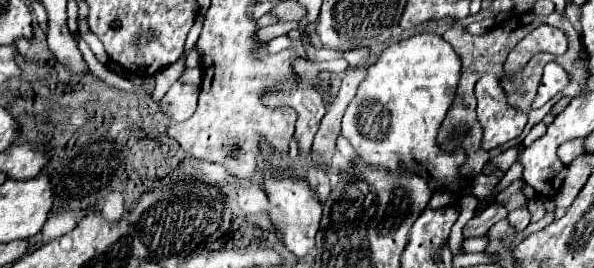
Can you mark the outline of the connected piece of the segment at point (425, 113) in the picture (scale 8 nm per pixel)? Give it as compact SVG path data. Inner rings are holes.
M434 32L414 34L384 48L376 60L368 64L366 78L344 112L344 138L350 140L368 164L396 172L398 164L404 162L408 170L420 174L432 190L464 190L472 182L460 176L460 166L466 160L466 154L462 150L446 154L436 146L436 132L454 98L458 76L458 54Z

